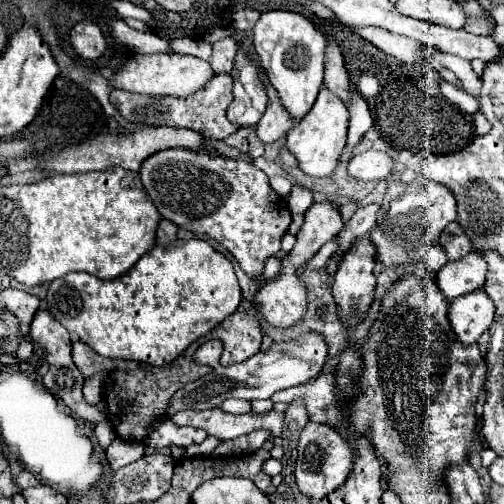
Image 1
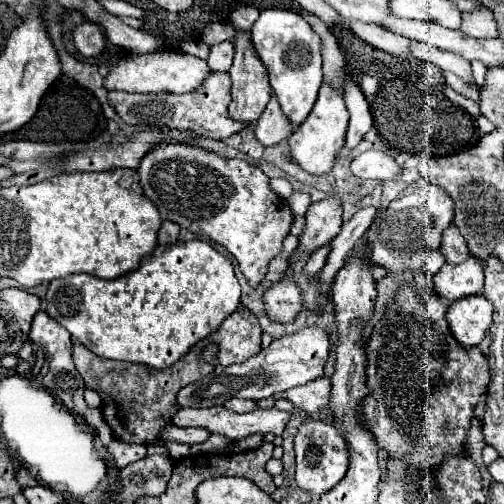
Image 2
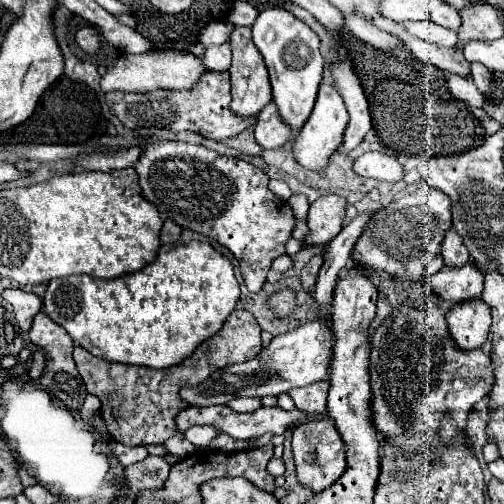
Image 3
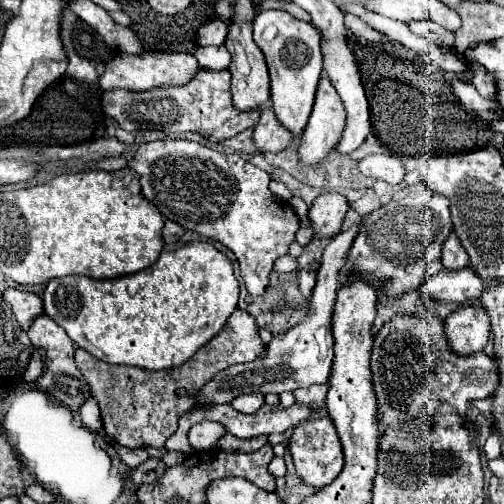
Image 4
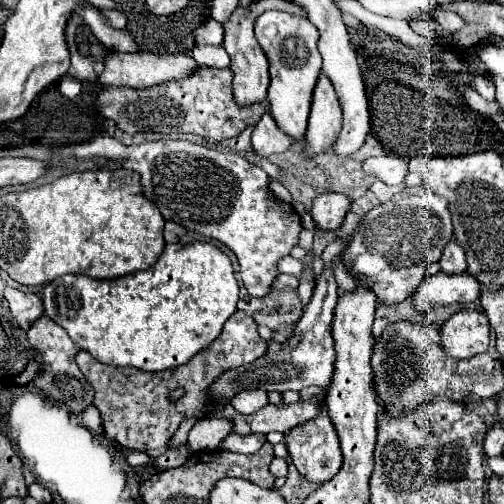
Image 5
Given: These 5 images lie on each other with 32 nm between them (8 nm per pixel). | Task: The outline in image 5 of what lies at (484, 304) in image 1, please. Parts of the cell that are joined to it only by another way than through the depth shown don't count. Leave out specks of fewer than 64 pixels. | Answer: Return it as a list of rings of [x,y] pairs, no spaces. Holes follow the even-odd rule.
[[[460,310],[450,316],[440,330],[442,348],[452,358],[472,358],[488,350],[490,344],[490,322],[484,312]]]

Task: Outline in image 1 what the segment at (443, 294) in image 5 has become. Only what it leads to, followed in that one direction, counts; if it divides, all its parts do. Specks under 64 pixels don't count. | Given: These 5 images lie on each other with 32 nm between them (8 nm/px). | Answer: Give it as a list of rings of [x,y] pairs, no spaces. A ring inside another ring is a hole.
[[[470,252],[464,260],[456,264],[446,262],[436,274],[436,284],[440,292],[452,300],[470,292],[476,292],[484,286],[486,276],[486,260],[478,252]]]

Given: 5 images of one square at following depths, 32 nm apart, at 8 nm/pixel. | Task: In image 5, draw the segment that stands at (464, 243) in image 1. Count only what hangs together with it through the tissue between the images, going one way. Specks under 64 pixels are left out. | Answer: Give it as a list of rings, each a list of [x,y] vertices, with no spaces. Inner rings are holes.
[[[450,240],[446,244],[440,266],[444,274],[462,274],[466,270],[466,256],[464,250],[456,244],[456,240]]]

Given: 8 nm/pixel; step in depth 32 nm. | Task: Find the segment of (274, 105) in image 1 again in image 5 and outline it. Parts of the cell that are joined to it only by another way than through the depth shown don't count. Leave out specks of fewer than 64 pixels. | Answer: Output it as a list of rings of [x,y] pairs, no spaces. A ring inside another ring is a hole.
[[[268,112],[262,116],[262,120],[254,126],[252,132],[252,150],[254,154],[268,158],[272,154],[282,154],[292,146],[292,142],[284,136],[284,132],[280,132],[272,120],[272,116],[268,116]]]

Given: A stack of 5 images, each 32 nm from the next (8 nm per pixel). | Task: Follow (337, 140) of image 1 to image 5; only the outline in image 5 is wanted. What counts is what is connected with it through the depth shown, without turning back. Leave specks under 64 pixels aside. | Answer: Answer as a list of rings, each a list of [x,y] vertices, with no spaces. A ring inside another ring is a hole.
[[[320,74],[312,92],[312,106],[306,130],[308,148],[304,154],[314,156],[330,148],[332,140],[336,140],[336,132],[340,132],[340,124],[342,124],[342,112],[338,96],[328,76]]]

